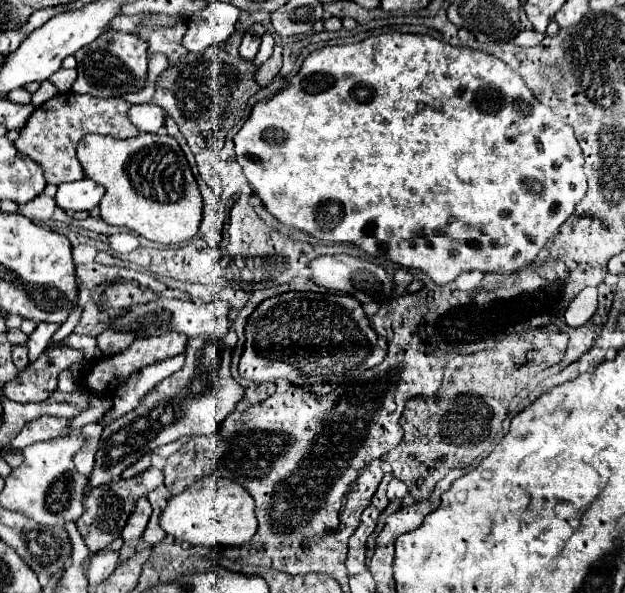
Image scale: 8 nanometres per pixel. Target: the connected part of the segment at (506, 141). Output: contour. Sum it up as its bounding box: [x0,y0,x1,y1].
[234,33,586,285]

